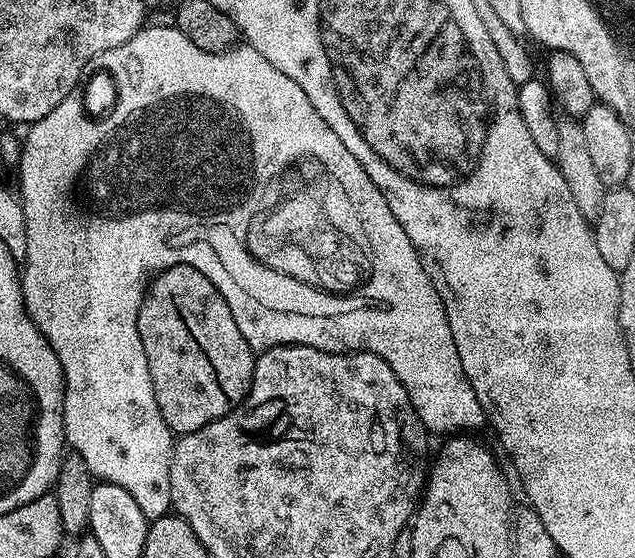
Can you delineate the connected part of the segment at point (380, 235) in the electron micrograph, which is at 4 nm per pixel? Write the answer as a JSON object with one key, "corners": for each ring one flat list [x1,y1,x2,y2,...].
{"corners":[[172,24,151,25,143,27,123,47,103,51,103,55,95,55,95,59,83,67,85,79,92,77,98,69,106,69,112,75,117,95,109,117,91,119,90,114,85,112,83,99,77,98,75,88,71,95,67,95,67,99,63,99,63,103,59,103,59,107,55,107,55,111,51,111,51,115,43,115,43,119,28,126,26,133,29,134,24,134,21,150,19,198,26,219,27,241,23,268,19,273,21,294,27,315,37,330,48,339,61,364,65,380,65,402,61,408,65,444,83,459,83,463,87,463,89,474,98,482,110,481,123,487,123,491,127,491,127,495,139,503,139,511,143,511,147,519,164,517,170,512,173,500,169,468,175,434,167,427,159,411,159,403,155,403,151,371,147,367,147,355,143,351,137,326,137,312,141,306,137,285,144,286,151,275,176,265,195,267,195,271,203,271,203,275,215,283,219,295,223,295,227,307,231,307,231,315,243,339,247,339,253,350,264,351,276,345,310,345,328,353,374,353,389,364,391,371,395,371,430,434,461,435,466,431,477,431,473,429,480,425,484,426,485,412,479,399,475,399,475,391,463,371,463,363,459,363,459,351,455,351,455,339,451,339,447,311,439,299,439,291,435,291,435,283,431,283,419,259,417,248,411,239,407,239,407,231,399,227,399,219,395,219,391,207,387,207,383,191,375,187,371,175,367,175,359,159,355,159,355,155,343,147,339,135,335,135,335,131,323,123,315,107,311,107,307,95,303,95,303,87,299,87,295,79,287,79,283,71,271,67,271,63,267,63,267,59,263,59,263,55,259,55,259,51,252,49,248,43,238,44,224,53,208,53,185,40]]}

